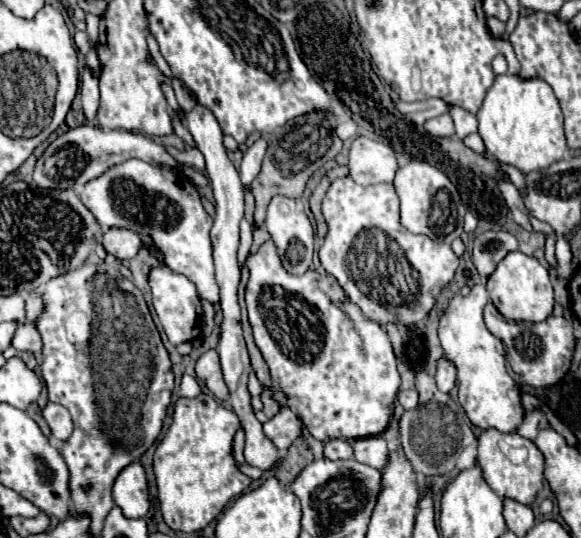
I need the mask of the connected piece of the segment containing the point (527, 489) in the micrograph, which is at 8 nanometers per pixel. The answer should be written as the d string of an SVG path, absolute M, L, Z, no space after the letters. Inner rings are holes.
M488 429L488 431L482 431L482 435L480 435L480 439L478 439L478 465L482 467L482 473L484 473L484 479L486 479L486 483L500 495L500 497L508 497L508 499L514 499L514 501L518 501L518 503L522 503L522 505L532 505L534 503L534 499L536 499L536 495L538 495L538 491L542 489L542 485L544 485L544 475L542 475L542 471L544 471L544 457L542 457L542 453L538 451L538 447L532 443L532 441L528 441L528 439L524 439L524 437L520 437L520 435L516 435L516 433L512 433L512 435L504 435L504 433L500 433L500 431L496 431L496 429ZM502 441L512 441L512 443L522 443L520 447L524 447L526 451L528 451L528 455L526 455L526 461L522 461L522 463L512 463L508 457L506 457L506 453L500 449L500 443Z

